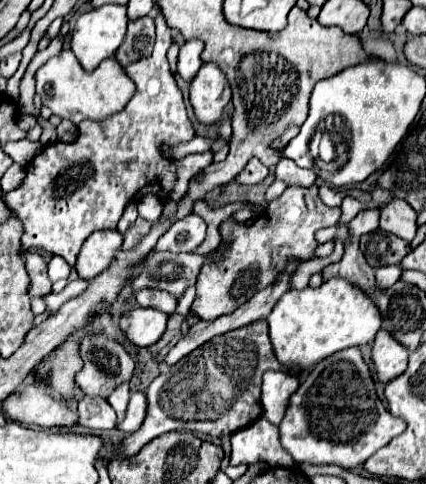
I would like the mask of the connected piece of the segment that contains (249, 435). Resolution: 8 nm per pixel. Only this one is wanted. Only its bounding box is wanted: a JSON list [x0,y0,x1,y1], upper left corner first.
[231,416,295,468]

